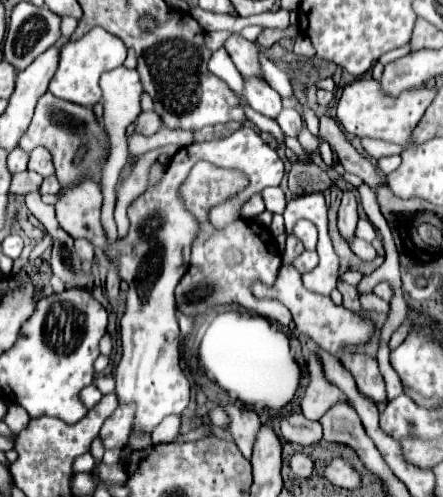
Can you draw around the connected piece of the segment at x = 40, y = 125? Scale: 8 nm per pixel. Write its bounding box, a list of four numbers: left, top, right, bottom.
[19,94,109,190]

